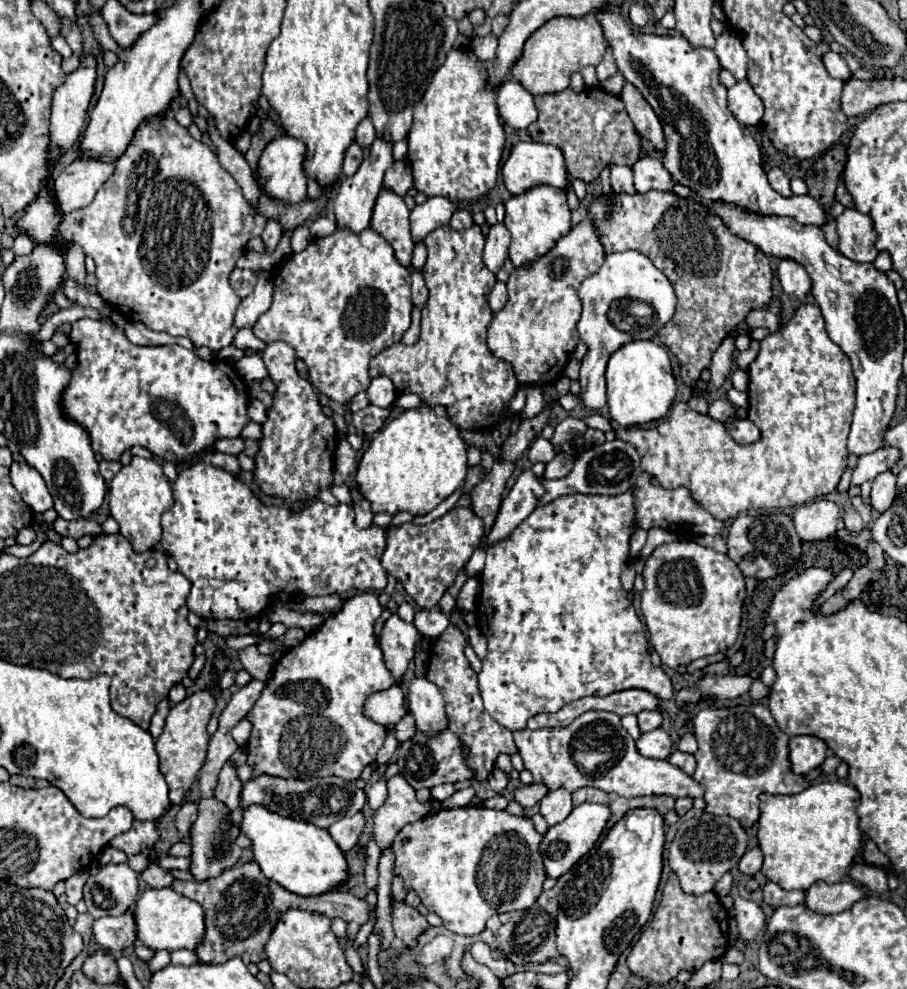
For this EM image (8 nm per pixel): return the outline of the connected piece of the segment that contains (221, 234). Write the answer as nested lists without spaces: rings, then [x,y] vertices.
[[[162,116],[160,120],[146,120],[136,130],[134,140],[118,160],[116,172],[86,208],[66,214],[60,234],[66,242],[80,244],[84,254],[94,258],[98,294],[128,320],[142,322],[154,332],[184,336],[192,340],[194,348],[206,346],[216,356],[232,344],[238,332],[234,314],[242,298],[234,294],[228,276],[246,242],[260,236],[264,226],[266,218],[244,200],[238,182],[220,168],[216,154],[204,142],[194,140],[172,116]]]

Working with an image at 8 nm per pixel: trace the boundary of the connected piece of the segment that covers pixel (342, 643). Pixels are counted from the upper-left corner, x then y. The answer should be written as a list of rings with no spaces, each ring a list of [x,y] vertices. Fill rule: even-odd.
[[[360,592],[348,598],[342,610],[332,614],[300,646],[290,648],[278,660],[276,672],[266,682],[264,692],[246,716],[246,720],[252,724],[252,734],[246,744],[248,764],[252,766],[252,778],[262,774],[294,780],[340,776],[350,782],[362,774],[364,766],[376,760],[376,752],[386,738],[386,728],[368,720],[362,712],[362,704],[366,696],[378,690],[386,690],[394,684],[392,674],[384,666],[382,650],[374,636],[374,624],[380,614],[382,606],[378,604],[376,594]]]

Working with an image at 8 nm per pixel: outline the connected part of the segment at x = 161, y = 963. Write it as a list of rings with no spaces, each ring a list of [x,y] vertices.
[[[160,950],[160,952],[156,952],[154,958],[148,962],[148,968],[150,968],[150,972],[156,972],[156,970],[168,966],[168,964],[170,964],[170,952],[168,952],[168,950]]]

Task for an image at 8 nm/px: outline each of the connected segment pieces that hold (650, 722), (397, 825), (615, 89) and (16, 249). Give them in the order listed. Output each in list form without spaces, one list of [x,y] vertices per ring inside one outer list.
[[[640,712],[638,714],[638,724],[640,724],[642,732],[656,730],[662,724],[662,714],[660,712]]]
[[[400,776],[388,780],[388,798],[386,802],[374,812],[374,840],[378,842],[380,850],[392,846],[396,834],[402,826],[422,820],[424,816],[439,811],[441,802],[418,802],[416,790]]]
[[[618,72],[616,76],[612,76],[612,78],[604,80],[604,82],[600,82],[600,88],[604,88],[606,92],[612,92],[614,96],[620,96],[624,84],[626,84],[626,80],[624,80],[624,76],[620,76],[620,72]]]
[[[18,234],[14,240],[14,246],[12,246],[12,252],[16,256],[30,256],[32,248],[34,248],[34,242],[26,234]]]

